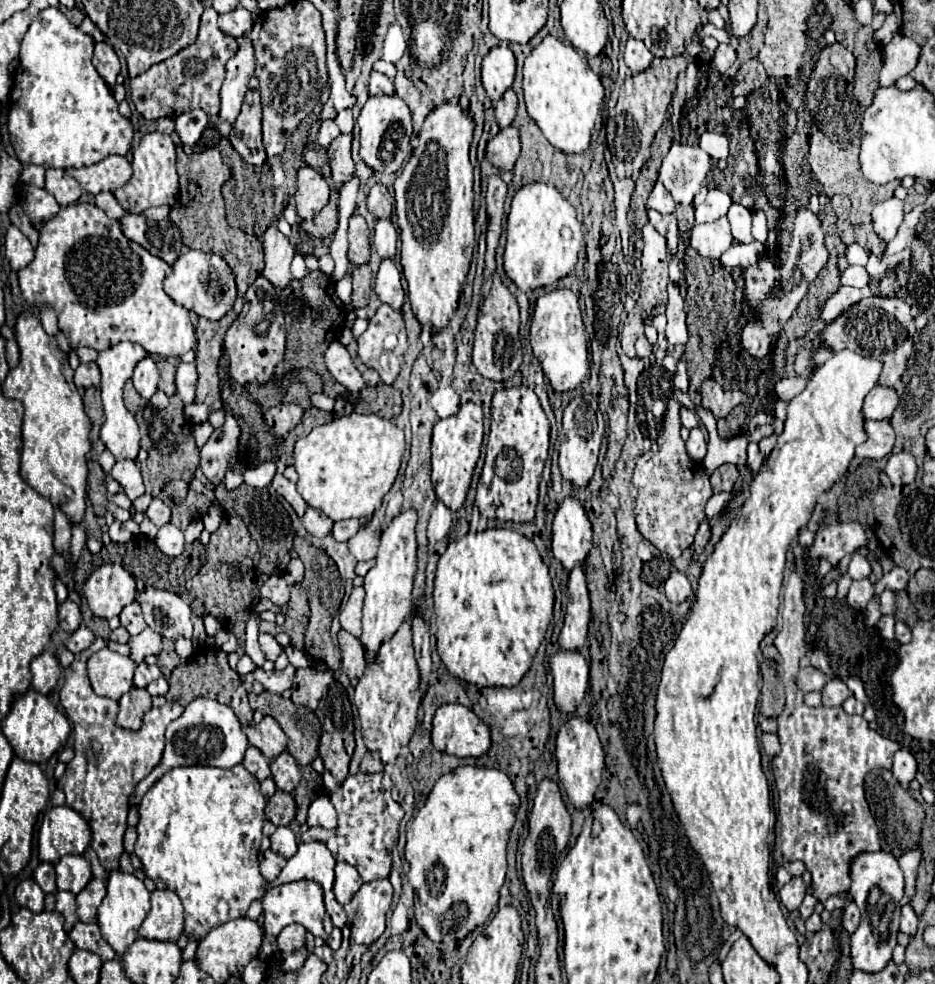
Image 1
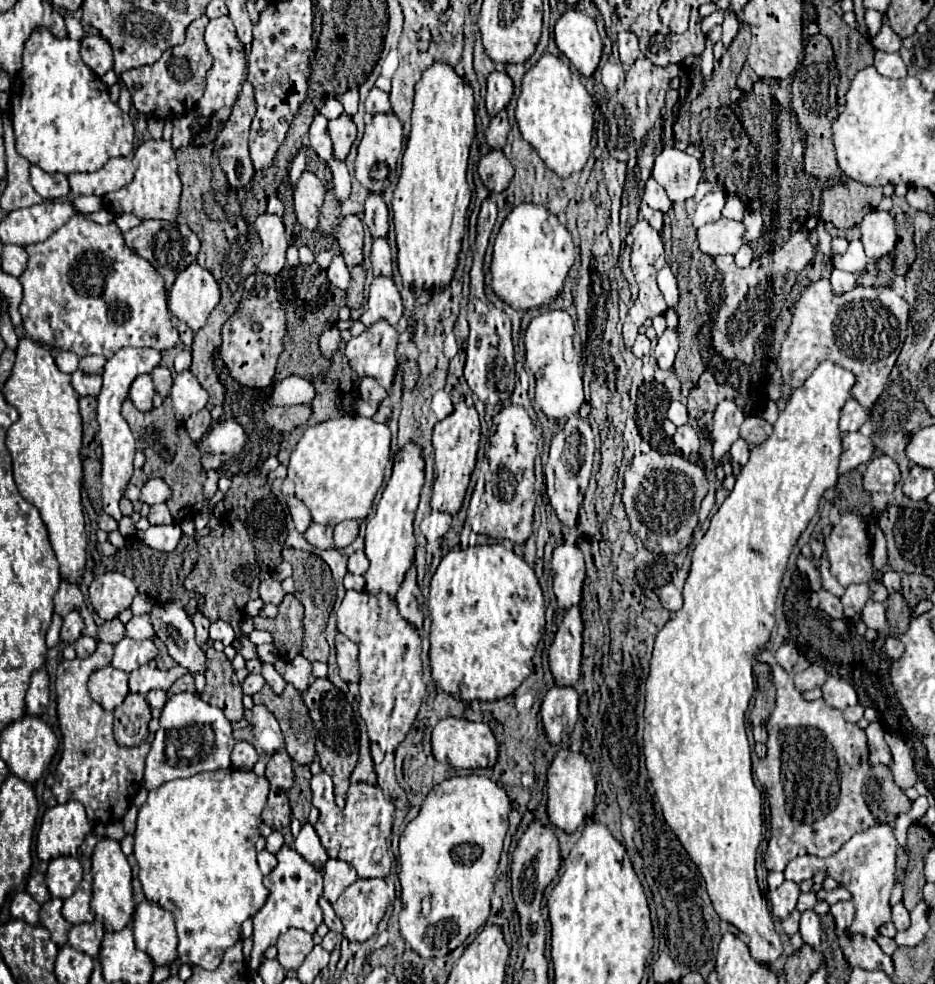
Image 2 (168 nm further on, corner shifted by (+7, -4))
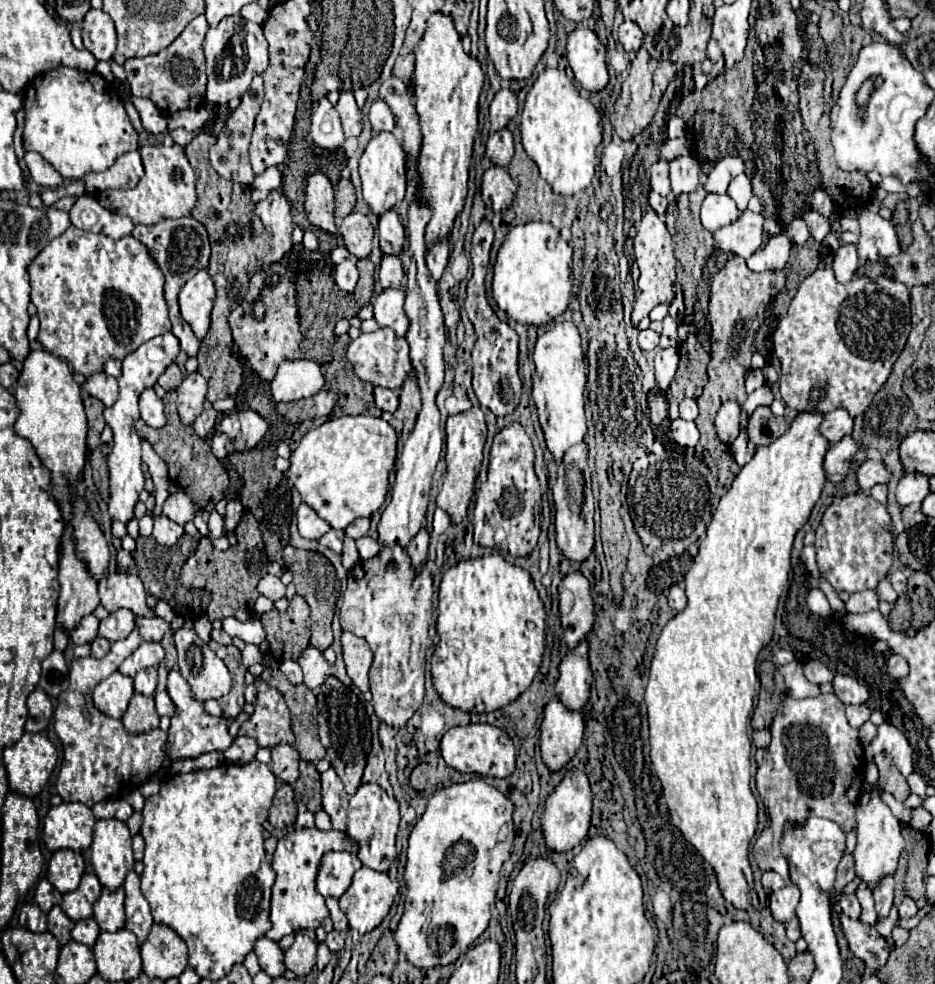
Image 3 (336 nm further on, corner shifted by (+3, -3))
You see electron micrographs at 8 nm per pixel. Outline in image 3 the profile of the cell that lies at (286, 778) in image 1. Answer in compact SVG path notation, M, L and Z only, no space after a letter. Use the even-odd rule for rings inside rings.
M278 744L272 748L272 772L276 778L280 778L290 786L294 786L298 778L298 762L300 762L300 756L294 746Z

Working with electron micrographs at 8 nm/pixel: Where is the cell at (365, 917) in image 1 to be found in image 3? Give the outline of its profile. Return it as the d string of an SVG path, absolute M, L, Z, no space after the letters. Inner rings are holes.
M360 868L354 874L354 880L350 884L350 888L344 892L344 896L340 896L340 908L346 914L350 928L358 930L360 934L372 932L388 914L392 902L394 902L397 894L399 893L399 883L397 880L392 881L388 878L388 874L384 872L374 872L370 868Z

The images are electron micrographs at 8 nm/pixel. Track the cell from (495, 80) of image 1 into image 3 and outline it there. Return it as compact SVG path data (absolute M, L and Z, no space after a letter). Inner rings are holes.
M500 88L490 104L492 130L502 130L518 112L518 98L510 88Z

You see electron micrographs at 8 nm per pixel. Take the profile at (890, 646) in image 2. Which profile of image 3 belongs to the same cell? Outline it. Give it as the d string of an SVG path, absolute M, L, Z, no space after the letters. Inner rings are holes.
M892 654L892 656L888 658L886 666L888 666L888 674L890 674L894 680L898 680L898 678L902 678L902 676L908 674L908 662L906 662L904 656L900 656L900 654Z

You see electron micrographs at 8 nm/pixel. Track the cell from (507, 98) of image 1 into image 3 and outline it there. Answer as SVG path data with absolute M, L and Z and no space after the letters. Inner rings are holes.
M502 128L500 132L490 134L486 142L486 154L490 156L492 164L506 166L512 156L514 156L514 142L512 142L512 132L508 128Z

